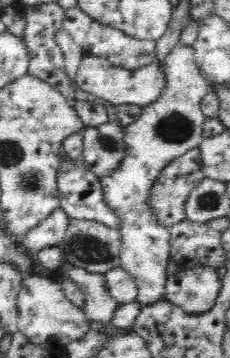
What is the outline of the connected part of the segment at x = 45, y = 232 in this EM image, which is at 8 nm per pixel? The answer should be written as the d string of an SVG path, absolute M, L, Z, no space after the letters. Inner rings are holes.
M61 208L52 213L36 227L29 230L28 235L19 243L30 254L50 246L61 246L68 227L68 214Z

